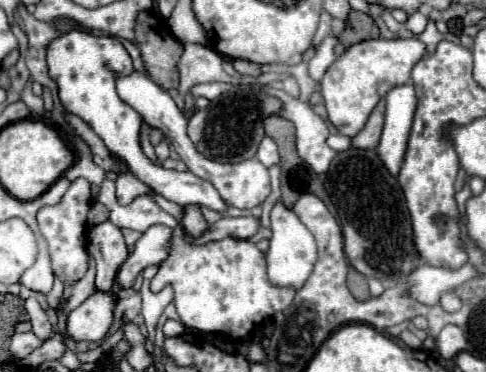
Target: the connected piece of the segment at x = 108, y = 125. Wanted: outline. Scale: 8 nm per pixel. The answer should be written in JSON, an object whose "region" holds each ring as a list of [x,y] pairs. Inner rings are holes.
{"region":[[[75,28],[75,30],[51,40],[51,44],[47,46],[47,68],[49,68],[51,80],[59,88],[59,102],[63,104],[63,108],[67,112],[83,118],[91,126],[91,130],[105,142],[109,152],[113,156],[117,156],[121,162],[127,162],[127,170],[137,180],[141,180],[153,192],[161,194],[163,198],[175,202],[179,206],[199,204],[199,206],[209,206],[219,212],[223,212],[227,208],[227,204],[221,200],[219,192],[207,180],[201,180],[191,172],[167,170],[161,164],[157,164],[145,156],[141,142],[139,142],[139,128],[143,124],[143,118],[137,110],[133,110],[129,104],[125,104],[115,90],[117,78],[129,76],[135,70],[129,52],[117,38],[93,36],[85,30]]]}

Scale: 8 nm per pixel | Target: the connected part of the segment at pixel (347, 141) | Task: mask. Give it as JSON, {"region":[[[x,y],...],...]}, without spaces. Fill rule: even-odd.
{"region":[[[331,134],[329,136],[329,146],[337,152],[345,152],[351,148],[351,138],[343,136],[343,134]]]}

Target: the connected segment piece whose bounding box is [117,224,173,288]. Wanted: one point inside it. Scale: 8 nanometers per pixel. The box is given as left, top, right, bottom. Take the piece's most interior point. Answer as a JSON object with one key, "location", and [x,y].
{"location":[153,247]}

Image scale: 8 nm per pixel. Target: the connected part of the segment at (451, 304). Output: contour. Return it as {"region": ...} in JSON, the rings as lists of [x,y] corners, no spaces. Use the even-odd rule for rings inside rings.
{"region":[[[445,292],[445,294],[441,296],[441,306],[443,306],[443,310],[447,310],[447,312],[455,312],[455,310],[461,308],[461,300],[459,300],[453,292]]]}

